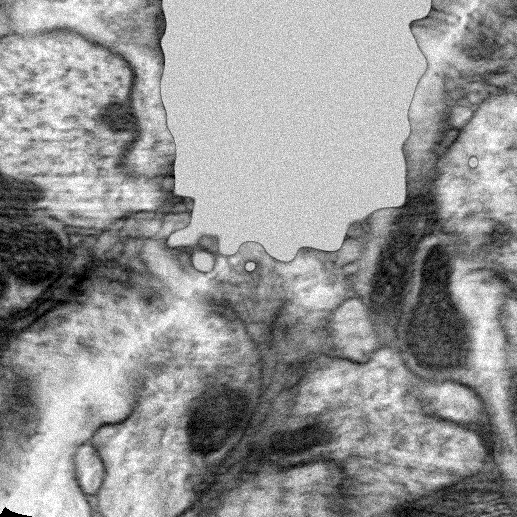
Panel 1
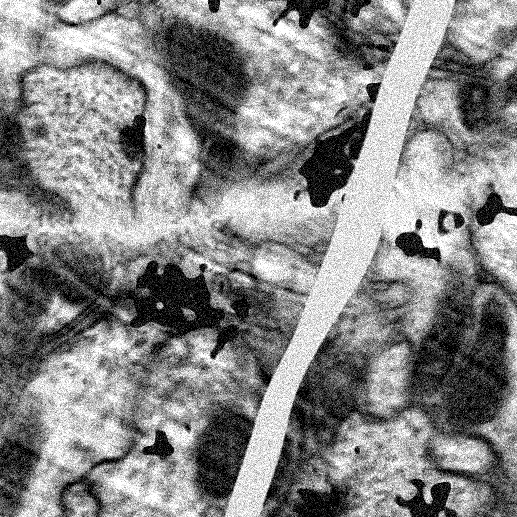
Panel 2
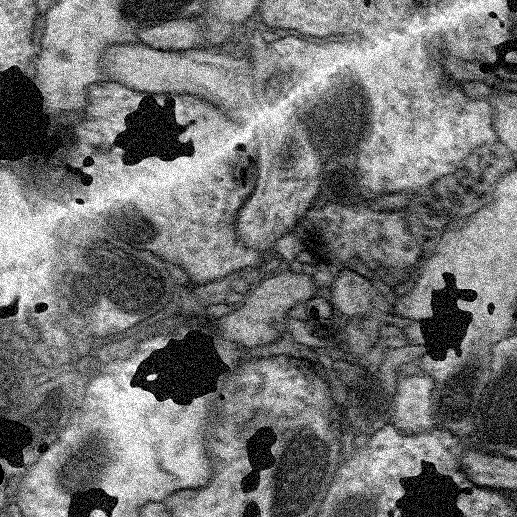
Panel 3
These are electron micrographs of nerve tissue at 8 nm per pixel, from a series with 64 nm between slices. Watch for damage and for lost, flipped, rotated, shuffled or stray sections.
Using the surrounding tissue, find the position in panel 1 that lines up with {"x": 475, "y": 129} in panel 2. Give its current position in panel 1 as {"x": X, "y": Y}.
{"x": 472, "y": 56}

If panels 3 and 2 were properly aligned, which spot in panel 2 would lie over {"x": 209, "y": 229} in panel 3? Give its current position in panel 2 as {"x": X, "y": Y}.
{"x": 111, "y": 206}

